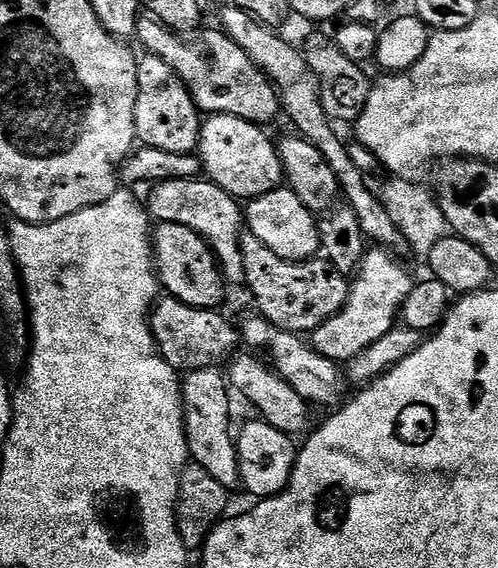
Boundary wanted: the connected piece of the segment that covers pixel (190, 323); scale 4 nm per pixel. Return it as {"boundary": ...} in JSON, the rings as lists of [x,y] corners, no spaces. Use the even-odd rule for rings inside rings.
{"boundary":[[[163,297],[154,304],[151,317],[151,332],[159,354],[176,373],[199,371],[202,367],[215,367],[219,362],[230,360],[240,346],[241,335],[235,327],[215,309],[190,307],[179,299]]]}

